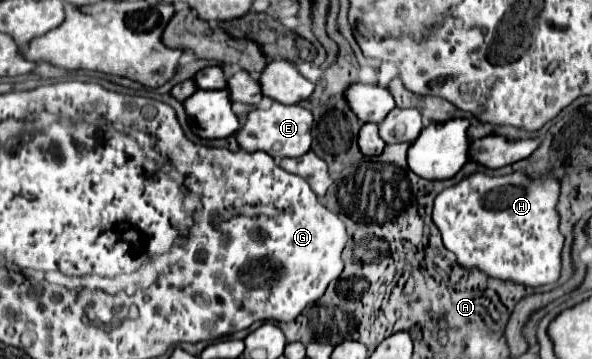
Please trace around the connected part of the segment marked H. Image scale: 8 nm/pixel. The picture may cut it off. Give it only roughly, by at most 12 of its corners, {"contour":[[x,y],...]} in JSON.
{"contour":[[476,172],[436,196],[458,264],[560,276],[556,178]]}

